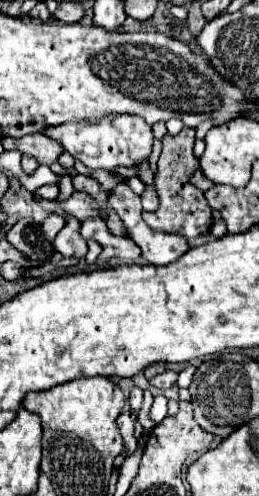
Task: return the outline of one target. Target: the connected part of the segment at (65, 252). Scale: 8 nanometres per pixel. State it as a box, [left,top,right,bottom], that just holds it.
[53,214,87,257]

